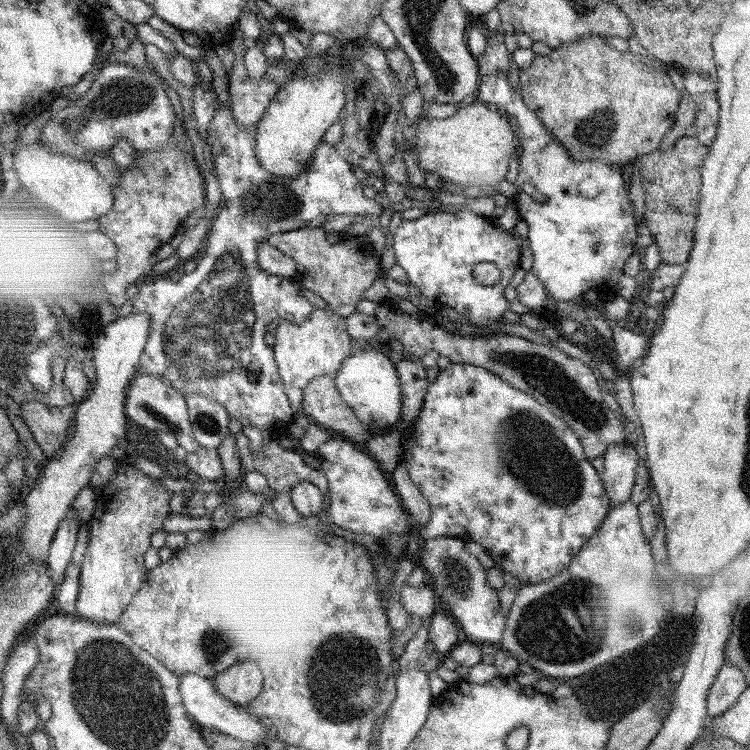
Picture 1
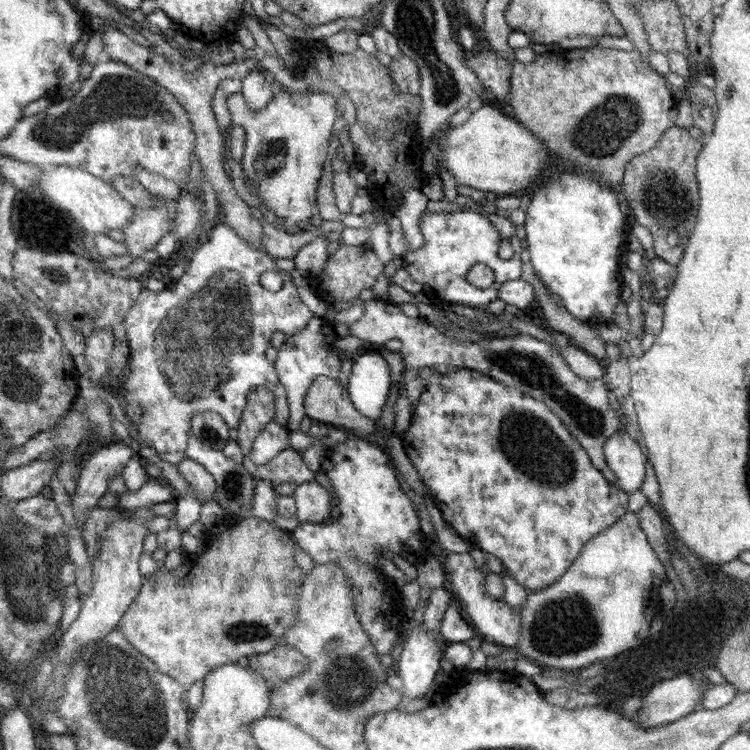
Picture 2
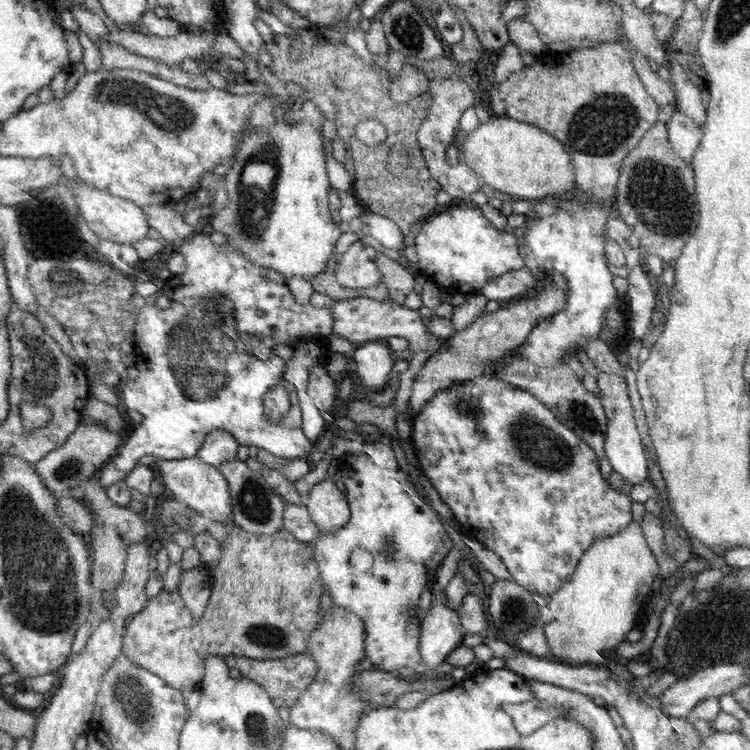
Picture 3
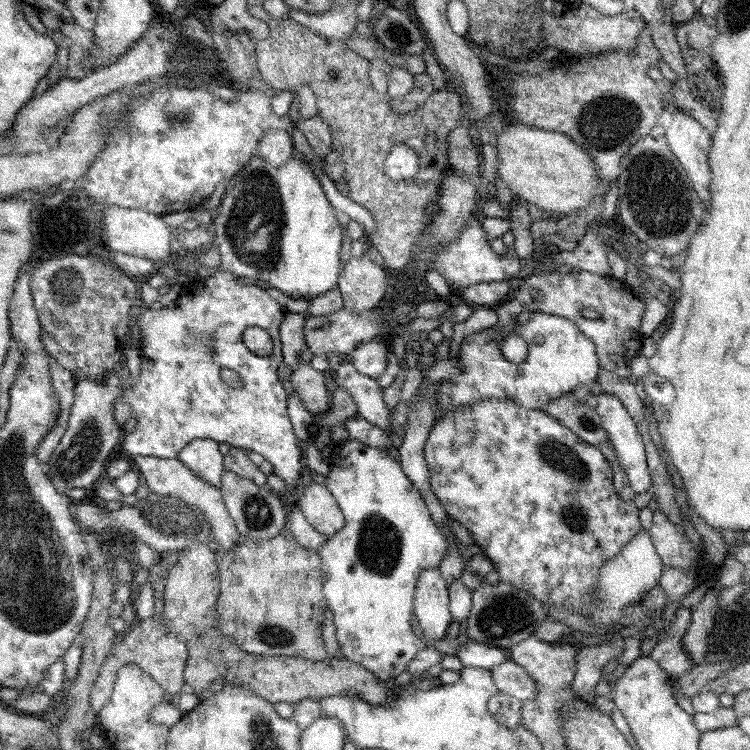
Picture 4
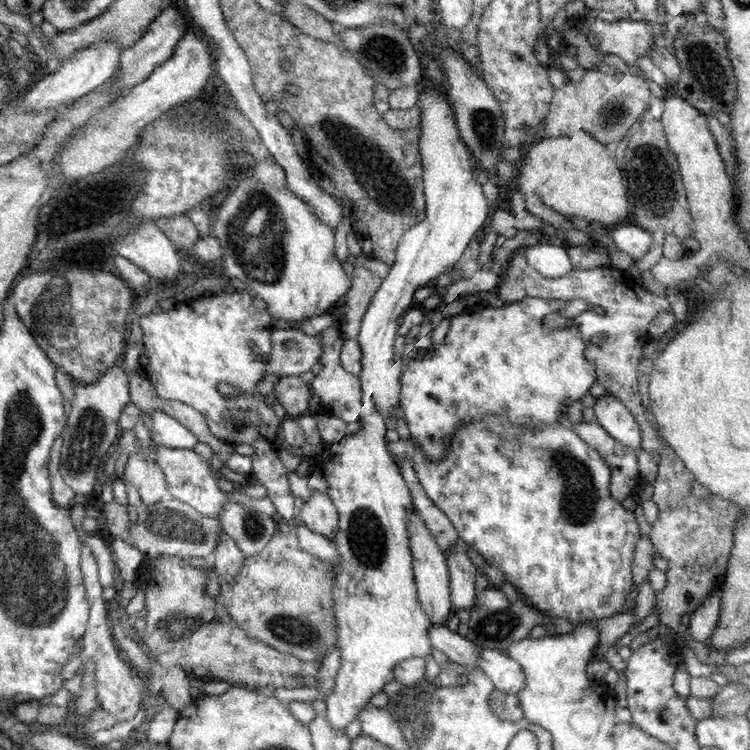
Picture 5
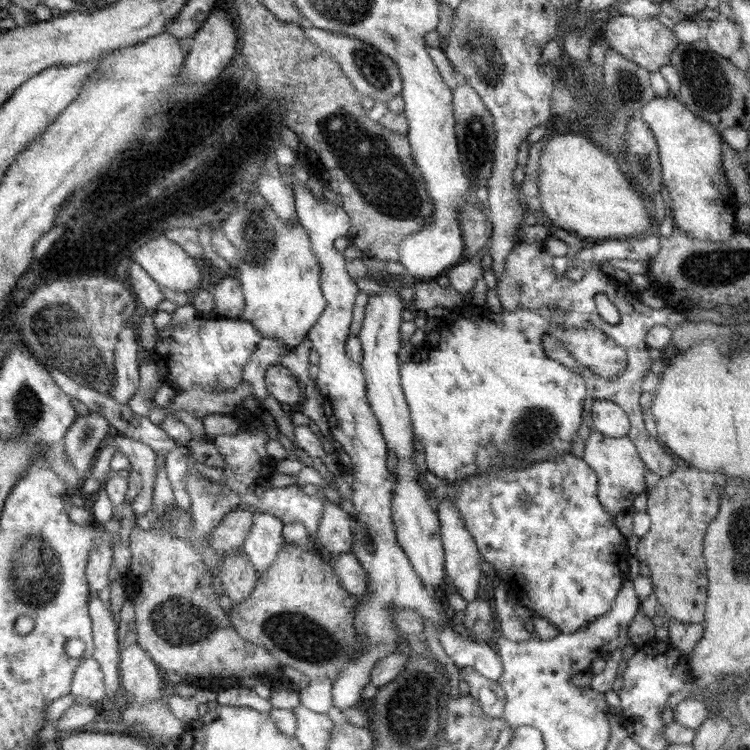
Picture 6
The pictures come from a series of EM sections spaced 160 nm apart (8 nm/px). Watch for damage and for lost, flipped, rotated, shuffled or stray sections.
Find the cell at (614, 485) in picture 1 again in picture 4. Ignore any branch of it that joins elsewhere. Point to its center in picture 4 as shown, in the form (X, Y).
(626, 440)

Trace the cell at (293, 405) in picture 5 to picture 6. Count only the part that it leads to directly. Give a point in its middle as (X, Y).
(281, 385)

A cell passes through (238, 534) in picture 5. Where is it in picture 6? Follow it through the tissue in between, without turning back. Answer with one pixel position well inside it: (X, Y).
(264, 542)

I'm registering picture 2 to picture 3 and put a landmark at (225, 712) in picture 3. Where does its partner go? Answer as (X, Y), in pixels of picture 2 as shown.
(224, 707)

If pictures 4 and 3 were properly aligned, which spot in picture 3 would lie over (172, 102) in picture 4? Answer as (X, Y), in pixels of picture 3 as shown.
(168, 100)

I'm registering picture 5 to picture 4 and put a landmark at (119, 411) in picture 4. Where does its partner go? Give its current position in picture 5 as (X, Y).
(114, 416)

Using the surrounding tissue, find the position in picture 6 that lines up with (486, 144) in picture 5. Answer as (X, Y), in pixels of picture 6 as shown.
(482, 138)

